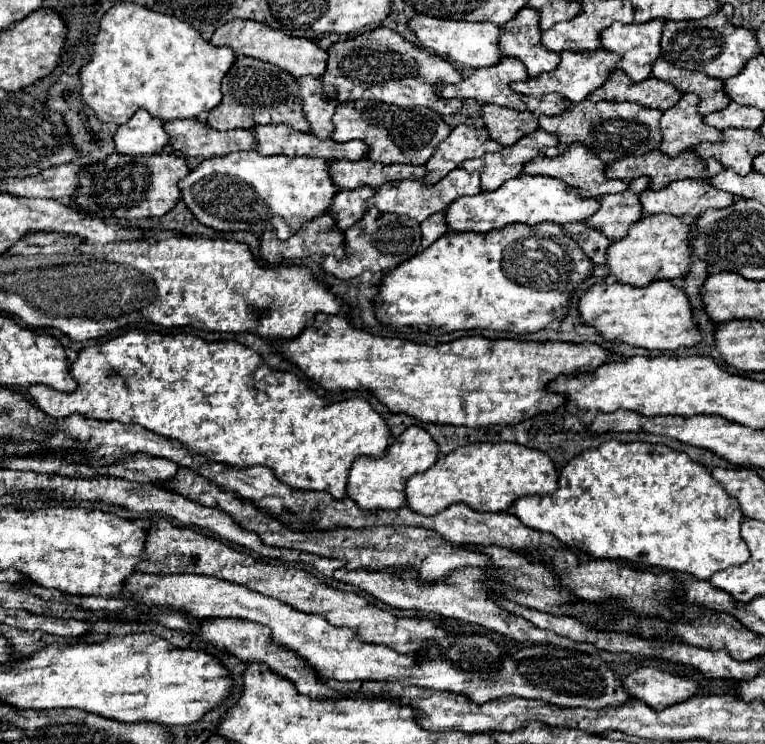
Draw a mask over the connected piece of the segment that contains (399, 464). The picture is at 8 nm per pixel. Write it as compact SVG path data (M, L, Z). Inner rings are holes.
M409 426L389 448L383 458L357 458L351 468L347 496L363 510L397 510L405 506L405 482L419 472L431 468L439 458L437 442L419 426Z

